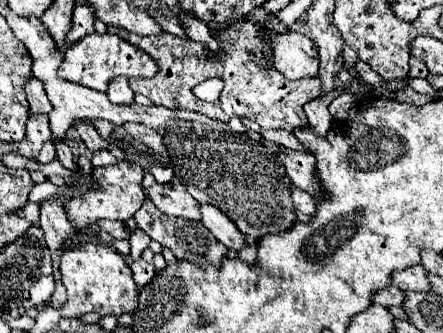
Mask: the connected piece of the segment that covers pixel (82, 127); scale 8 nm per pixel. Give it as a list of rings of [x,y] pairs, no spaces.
[[[76,120],[76,122],[74,122],[74,130],[80,134],[80,138],[84,140],[86,148],[88,148],[90,152],[94,152],[94,150],[106,150],[106,148],[108,148],[108,142],[102,140],[102,136],[98,136],[98,132],[96,132],[96,128],[94,128],[92,122]]]

